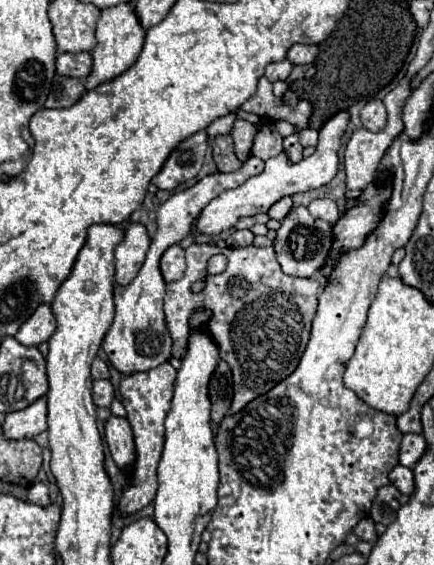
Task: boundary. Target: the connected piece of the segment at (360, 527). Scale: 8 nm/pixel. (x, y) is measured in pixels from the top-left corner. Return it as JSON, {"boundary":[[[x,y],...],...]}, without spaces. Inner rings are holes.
{"boundary":[[[368,516],[368,518],[362,518],[358,524],[356,524],[356,530],[354,534],[360,538],[360,540],[368,540],[368,542],[376,542],[378,540],[378,534],[374,530],[374,520]]]}

